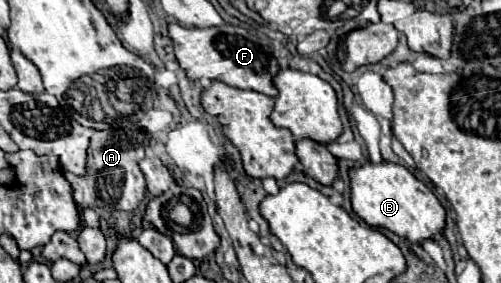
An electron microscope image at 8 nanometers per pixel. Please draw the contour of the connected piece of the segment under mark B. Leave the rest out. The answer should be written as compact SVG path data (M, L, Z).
M365 162L349 168L349 196L353 212L373 228L387 228L409 242L419 244L425 238L441 234L445 226L445 210L435 194L419 182L405 166L393 162Z

